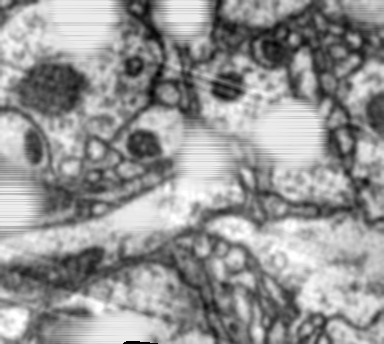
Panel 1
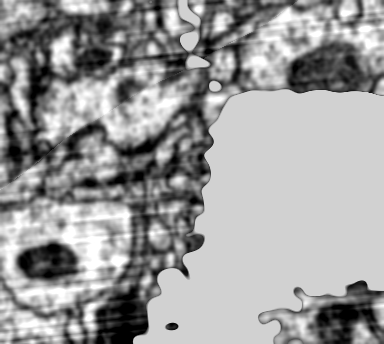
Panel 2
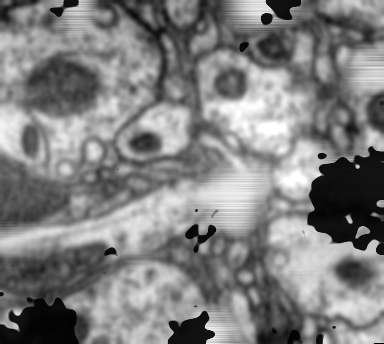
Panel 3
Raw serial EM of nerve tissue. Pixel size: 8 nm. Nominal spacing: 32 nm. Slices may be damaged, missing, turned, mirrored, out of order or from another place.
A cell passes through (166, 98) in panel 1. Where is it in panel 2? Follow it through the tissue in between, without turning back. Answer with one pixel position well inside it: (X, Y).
(223, 59)

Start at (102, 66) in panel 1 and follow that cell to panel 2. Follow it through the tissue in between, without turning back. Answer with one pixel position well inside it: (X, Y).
(313, 71)

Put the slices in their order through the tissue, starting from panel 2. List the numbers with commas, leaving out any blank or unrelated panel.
2, 3, 1

